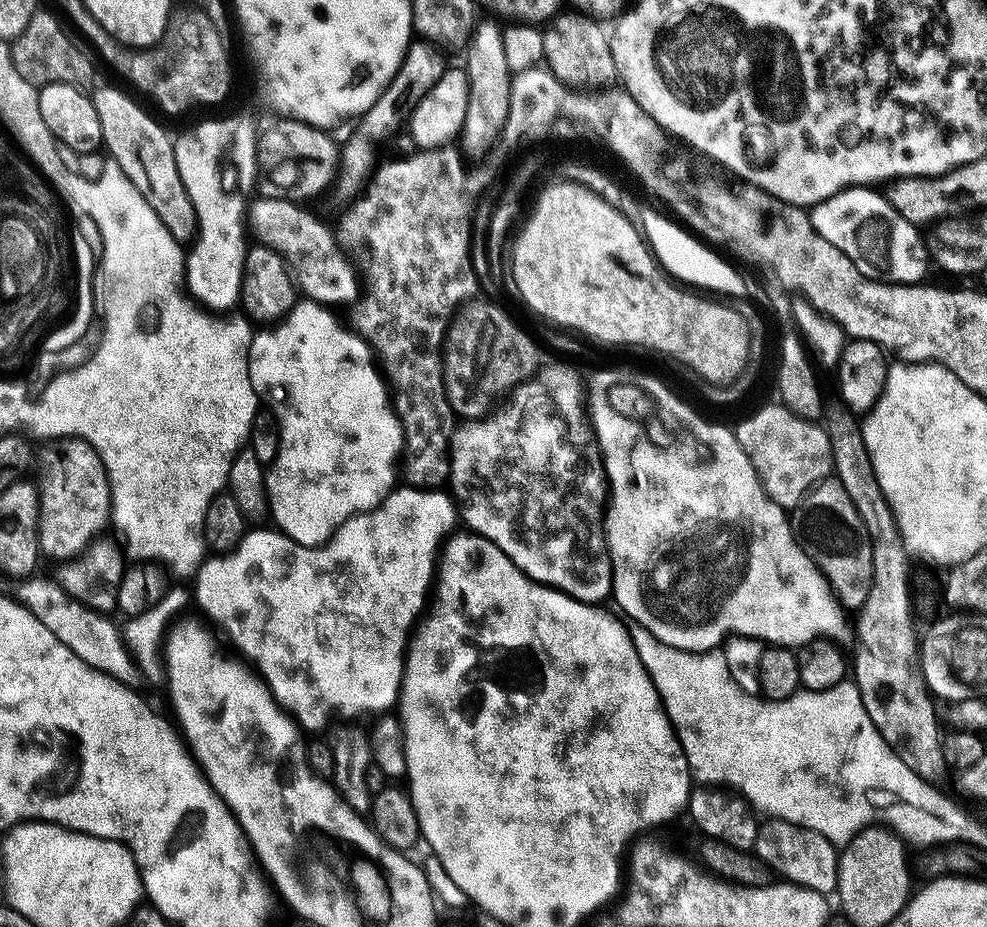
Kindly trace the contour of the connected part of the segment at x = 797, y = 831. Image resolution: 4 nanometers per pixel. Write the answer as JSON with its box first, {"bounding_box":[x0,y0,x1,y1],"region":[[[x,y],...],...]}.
{"bounding_box":[754,818,838,894],"region":[[[772,818],[764,823],[761,823],[756,830],[754,856],[765,869],[776,871],[780,875],[777,877],[783,878],[787,883],[797,884],[799,888],[809,888],[814,892],[825,894],[835,893],[838,878],[837,845],[832,844],[825,836],[814,830],[785,820]]]}

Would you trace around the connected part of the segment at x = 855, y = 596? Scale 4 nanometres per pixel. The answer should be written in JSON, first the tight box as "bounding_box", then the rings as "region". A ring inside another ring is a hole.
{"bounding_box":[790,478,872,610],"region":[[[829,478],[814,485],[791,509],[790,523],[805,554],[828,579],[841,608],[859,610],[866,602],[866,594],[870,594],[872,585],[872,547],[866,526],[862,526],[862,518],[858,518],[858,510],[854,510],[854,502],[850,502],[850,494],[846,494],[842,482]]]}

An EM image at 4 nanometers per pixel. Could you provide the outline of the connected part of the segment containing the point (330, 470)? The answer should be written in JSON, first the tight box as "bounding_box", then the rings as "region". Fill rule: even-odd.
{"bounding_box":[248,298,404,548],"region":[[[307,298],[297,299],[291,310],[283,317],[276,320],[271,326],[264,326],[260,332],[257,331],[252,337],[252,345],[248,351],[248,373],[250,382],[254,386],[257,397],[268,396],[271,411],[276,417],[276,423],[280,426],[280,445],[278,454],[272,464],[267,465],[264,474],[264,495],[268,499],[268,512],[272,516],[271,523],[279,531],[285,532],[290,539],[302,546],[317,548],[325,544],[350,517],[356,516],[359,512],[369,512],[371,508],[383,502],[397,487],[398,461],[401,459],[404,450],[404,427],[398,418],[394,407],[393,397],[390,395],[390,384],[374,355],[374,349],[359,332],[353,330],[347,323],[343,324],[335,316],[333,309],[327,304],[319,304],[317,300]]]}

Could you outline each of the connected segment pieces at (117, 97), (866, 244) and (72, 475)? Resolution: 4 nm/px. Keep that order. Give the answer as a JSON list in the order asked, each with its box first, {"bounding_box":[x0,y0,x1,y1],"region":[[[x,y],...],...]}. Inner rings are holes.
[{"bounding_box":[91,86,197,241],"region":[[[100,86],[91,93],[98,120],[102,125],[101,143],[109,157],[134,183],[139,193],[150,203],[151,209],[175,240],[191,241],[195,237],[197,215],[178,173],[174,156],[175,141],[167,132],[124,91],[114,86]]]},{"bounding_box":[812,187,930,284],"region":[[[875,187],[847,188],[822,202],[812,205],[812,225],[830,246],[838,246],[862,274],[885,284],[919,284],[925,279],[930,264],[930,252],[924,249],[921,229],[906,222],[889,202],[887,195],[880,196]]]},{"bounding_box":[39,438,112,562],"region":[[[65,438],[55,445],[56,453],[48,460],[44,468],[44,482],[39,483],[40,490],[40,550],[52,560],[68,562],[88,551],[96,536],[104,527],[109,527],[112,515],[112,495],[108,471],[94,446],[85,440]]]}]

